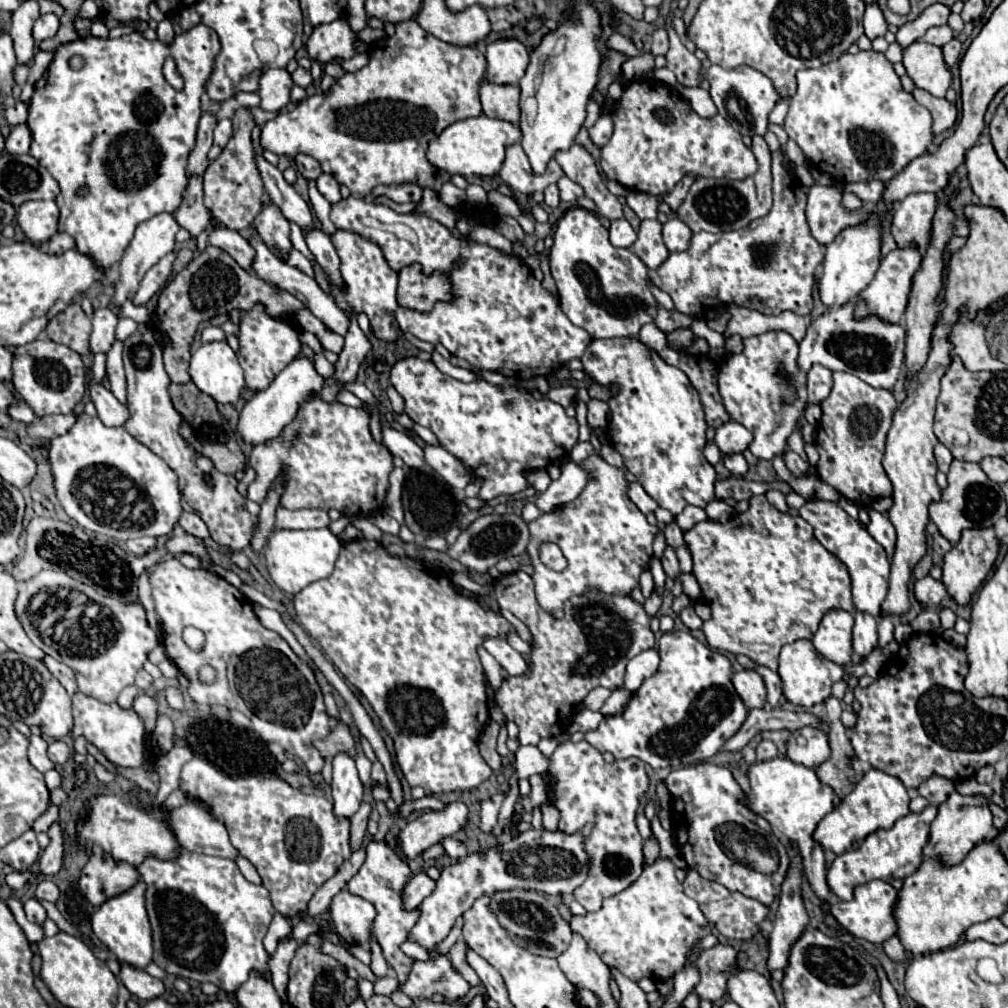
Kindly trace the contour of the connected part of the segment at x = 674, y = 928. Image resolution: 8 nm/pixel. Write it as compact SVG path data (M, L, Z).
M658 857L652 865L644 867L642 875L628 889L604 899L600 911L586 913L584 917L574 915L574 923L570 923L608 967L616 967L632 981L642 977L652 981L668 979L686 963L690 947L712 931L698 903L684 895L674 869L670 857Z

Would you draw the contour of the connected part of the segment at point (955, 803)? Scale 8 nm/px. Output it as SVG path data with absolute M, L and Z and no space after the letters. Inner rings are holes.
M958 791L950 793L950 799L938 807L938 817L934 819L930 827L930 843L926 845L924 855L934 857L942 855L946 863L960 863L970 847L976 847L986 839L986 835L992 835L992 811L990 801L984 795L960 795Z

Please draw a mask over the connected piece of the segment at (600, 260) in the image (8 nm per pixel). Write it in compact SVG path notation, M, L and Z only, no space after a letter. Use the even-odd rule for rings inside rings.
M582 207L566 211L556 225L550 273L560 295L562 311L594 339L636 337L642 325L656 319L660 305L648 289L648 267L630 249L612 247L606 227L602 227L594 213Z

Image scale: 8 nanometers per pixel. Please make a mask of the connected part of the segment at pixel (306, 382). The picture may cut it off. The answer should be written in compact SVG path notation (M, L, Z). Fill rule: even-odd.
M308 357L294 359L282 373L276 375L276 379L270 383L266 391L256 393L242 407L238 423L236 423L238 435L242 437L244 443L250 443L250 445L258 445L258 443L264 443L266 439L272 439L274 435L282 431L282 427L286 427L286 423L290 423L290 419L294 419L302 399L306 399L310 391L322 391L322 387L324 387L324 377L316 373L312 359Z

